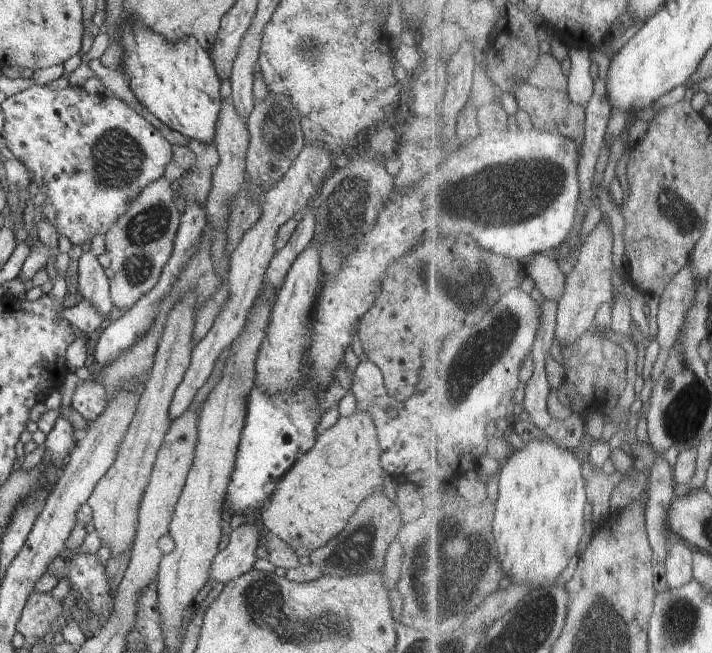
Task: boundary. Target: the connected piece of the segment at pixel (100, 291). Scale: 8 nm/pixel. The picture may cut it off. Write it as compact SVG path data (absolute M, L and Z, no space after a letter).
M91 251L83 252L78 261L78 289L83 298L89 300L106 318L113 302L109 291L109 280L104 267Z

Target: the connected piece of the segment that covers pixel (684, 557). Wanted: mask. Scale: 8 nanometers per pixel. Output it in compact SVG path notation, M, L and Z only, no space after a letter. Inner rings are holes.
M682 542L671 547L666 564L666 579L670 586L683 587L695 580L695 554Z

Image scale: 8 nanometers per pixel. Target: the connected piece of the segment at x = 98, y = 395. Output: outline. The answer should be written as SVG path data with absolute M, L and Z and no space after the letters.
M97 379L80 381L73 394L71 405L90 423L103 413L107 403L107 390Z

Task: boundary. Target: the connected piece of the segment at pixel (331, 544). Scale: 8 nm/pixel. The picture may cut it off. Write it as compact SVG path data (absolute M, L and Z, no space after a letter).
M372 494L366 497L347 520L344 530L320 548L310 552L312 565L320 567L323 576L347 577L350 575L383 570L387 552L398 548L398 533L405 528L405 519L401 516L398 505L385 495Z

